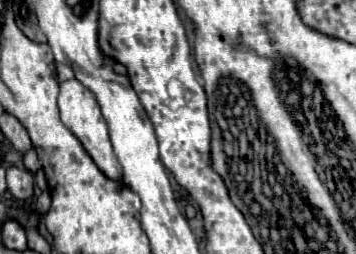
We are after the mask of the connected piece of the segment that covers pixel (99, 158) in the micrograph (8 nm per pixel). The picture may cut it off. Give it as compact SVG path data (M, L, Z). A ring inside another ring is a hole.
M77 79L63 81L61 91L59 91L59 111L61 111L63 125L81 141L83 149L89 153L89 157L93 157L93 161L101 169L101 173L105 173L105 177L113 177L113 181L119 181L123 175L121 165L113 153L109 133L107 133L107 123L99 111L95 95L87 87L83 87Z

